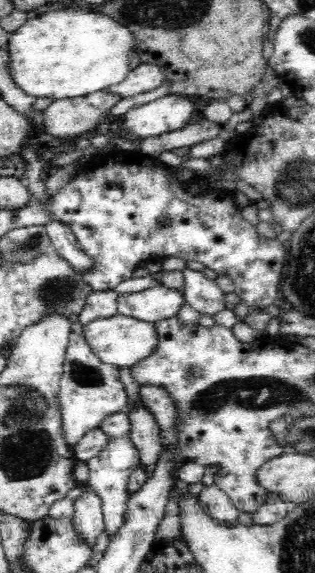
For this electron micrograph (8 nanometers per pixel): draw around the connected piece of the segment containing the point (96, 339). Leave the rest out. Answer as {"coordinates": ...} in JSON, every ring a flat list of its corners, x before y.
{"coordinates":[[125,315,103,316,102,319,94,319,86,323,83,332,88,344,94,353,102,360,116,367,132,367,138,361,146,359,154,351,155,344,158,343,158,331,155,330,154,323,140,321,134,317]]}

